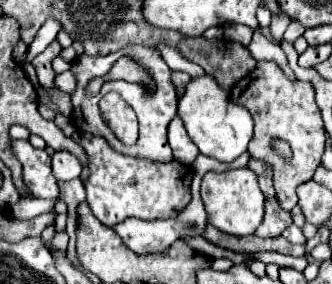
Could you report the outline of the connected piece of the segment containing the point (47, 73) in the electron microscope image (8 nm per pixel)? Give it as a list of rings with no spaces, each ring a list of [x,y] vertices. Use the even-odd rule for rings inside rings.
[[[54,40],[42,54],[38,54],[34,60],[32,60],[32,66],[36,68],[36,74],[38,74],[38,80],[42,86],[48,86],[48,88],[54,88],[54,70],[50,66],[50,62],[60,56],[62,52],[62,46],[58,44],[58,40]]]

